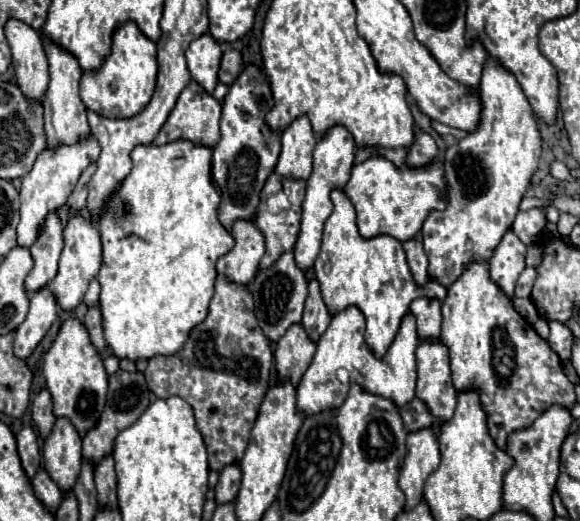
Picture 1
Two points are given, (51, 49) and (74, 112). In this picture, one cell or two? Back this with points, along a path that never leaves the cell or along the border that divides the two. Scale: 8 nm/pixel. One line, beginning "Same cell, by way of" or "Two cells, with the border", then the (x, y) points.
Same cell, by way of (60, 77)

